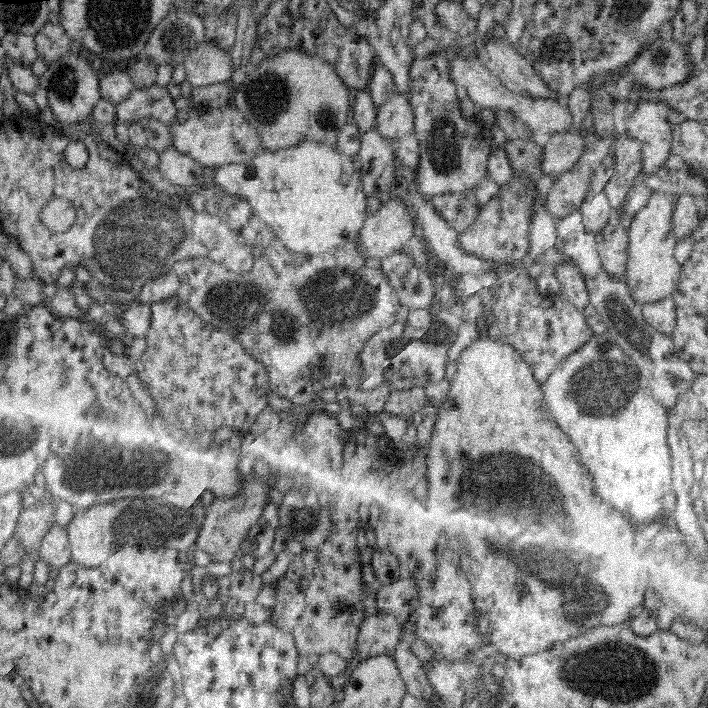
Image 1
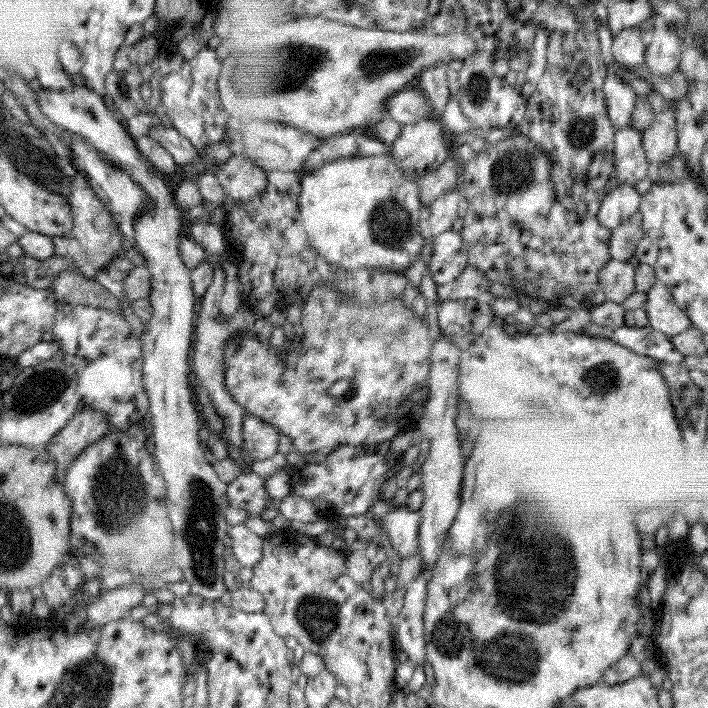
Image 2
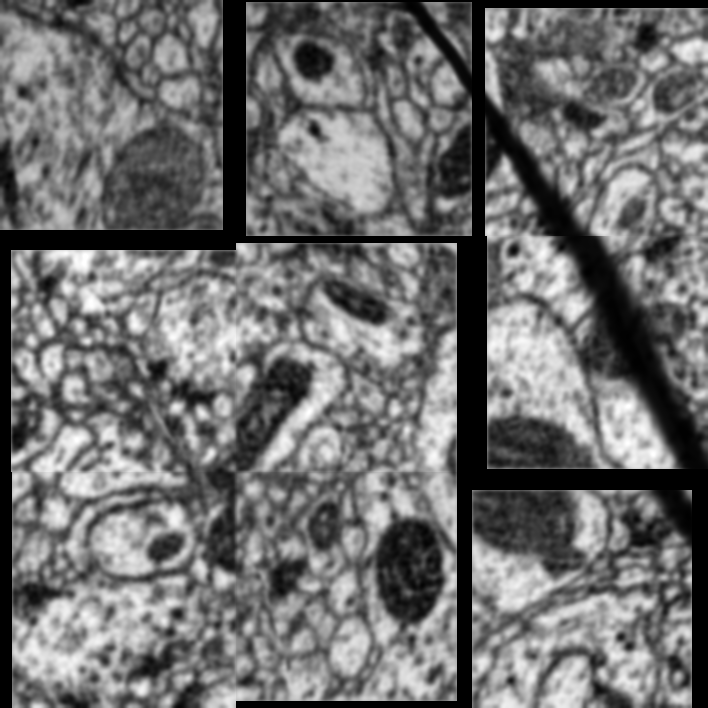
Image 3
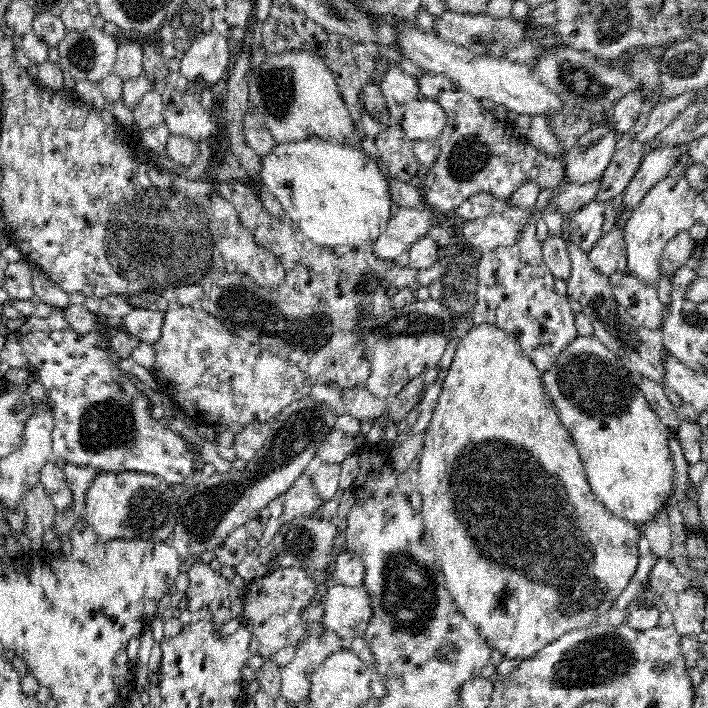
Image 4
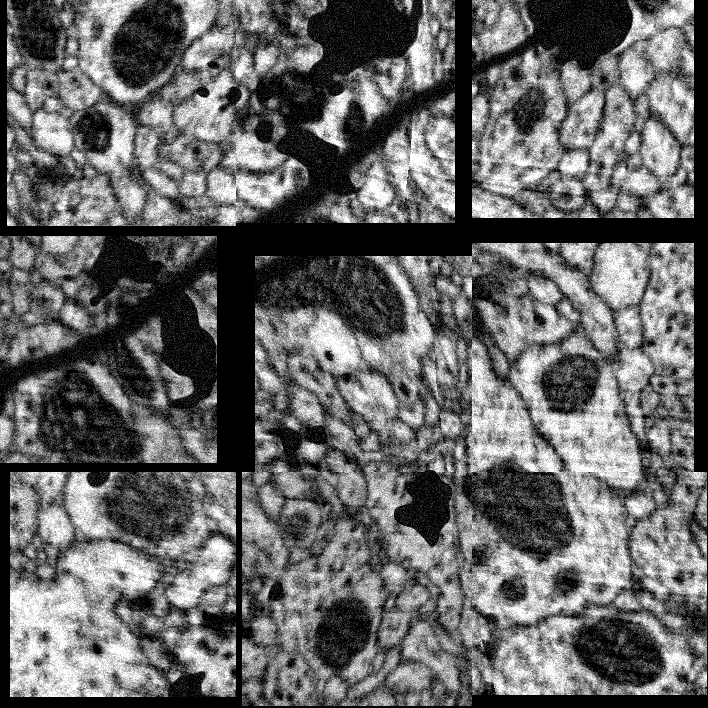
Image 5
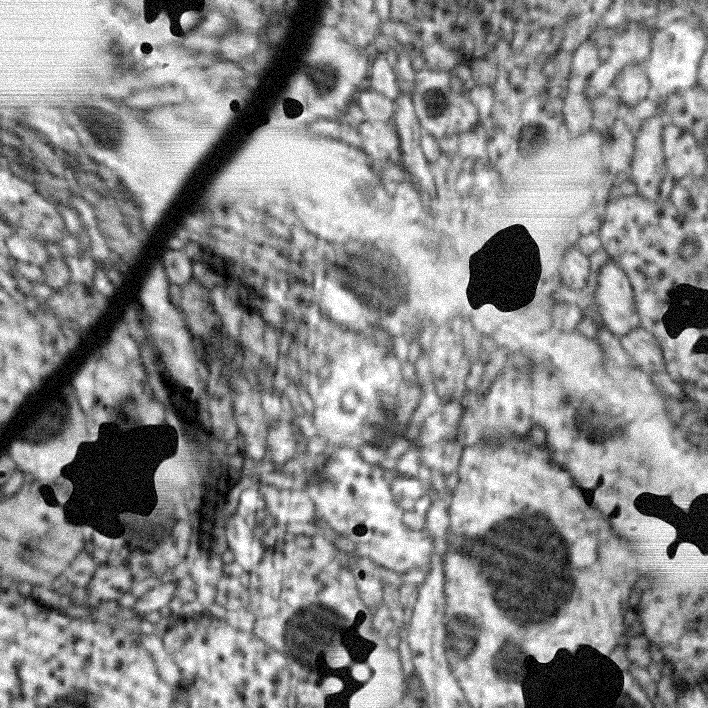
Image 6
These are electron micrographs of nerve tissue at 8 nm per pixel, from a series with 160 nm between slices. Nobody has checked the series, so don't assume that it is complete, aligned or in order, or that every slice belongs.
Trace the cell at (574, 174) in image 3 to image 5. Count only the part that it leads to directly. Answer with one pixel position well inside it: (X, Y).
(618, 119)

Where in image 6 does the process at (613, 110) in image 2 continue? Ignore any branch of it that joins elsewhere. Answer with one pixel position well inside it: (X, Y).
(577, 110)

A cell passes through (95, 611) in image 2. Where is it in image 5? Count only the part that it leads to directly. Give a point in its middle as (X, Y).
(219, 554)

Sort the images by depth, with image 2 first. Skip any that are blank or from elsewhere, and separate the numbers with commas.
2, 6, 5, 1, 4, 3

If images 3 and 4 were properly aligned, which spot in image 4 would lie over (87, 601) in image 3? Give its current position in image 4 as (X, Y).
(88, 568)

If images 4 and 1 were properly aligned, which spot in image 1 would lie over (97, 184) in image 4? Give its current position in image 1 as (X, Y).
(79, 188)

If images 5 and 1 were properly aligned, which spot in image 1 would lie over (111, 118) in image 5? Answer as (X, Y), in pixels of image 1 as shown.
(81, 86)

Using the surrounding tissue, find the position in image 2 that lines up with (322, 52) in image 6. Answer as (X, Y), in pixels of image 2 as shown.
(355, 57)

